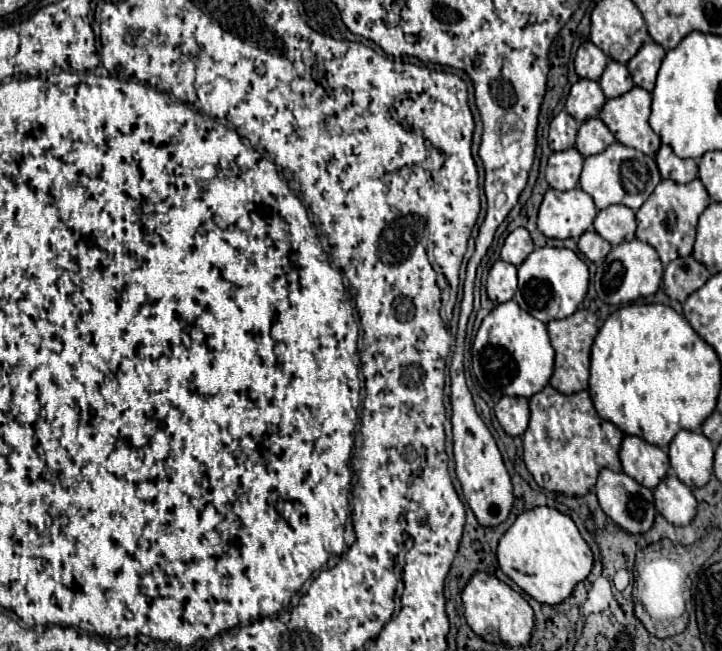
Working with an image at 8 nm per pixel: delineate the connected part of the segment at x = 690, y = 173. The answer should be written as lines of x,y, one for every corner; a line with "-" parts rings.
662,146
656,152
656,164
660,168
662,178
668,178
676,184
688,184
698,178
698,164
696,160
682,160
678,158
670,146

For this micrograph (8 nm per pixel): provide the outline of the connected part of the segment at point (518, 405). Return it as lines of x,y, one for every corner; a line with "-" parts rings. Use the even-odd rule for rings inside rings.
502,398
496,408
496,418
508,436
522,436
528,428
528,400
524,398

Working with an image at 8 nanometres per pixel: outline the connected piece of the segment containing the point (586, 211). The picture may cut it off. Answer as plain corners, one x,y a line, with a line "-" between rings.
576,188
576,190
568,190
568,192
560,192
560,190
548,190
540,212
538,212
538,230
546,236
546,238
554,238
554,240
566,240
566,238
574,238
578,240
594,222
596,218
596,206
592,202
592,196
586,194
584,190

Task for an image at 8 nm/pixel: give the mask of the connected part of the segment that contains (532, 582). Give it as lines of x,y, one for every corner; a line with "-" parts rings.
548,506
520,514
500,538
496,556
500,570
518,588
522,588
540,604
548,606
562,604
574,592
576,584
586,580
592,570
592,550
580,536
572,518

